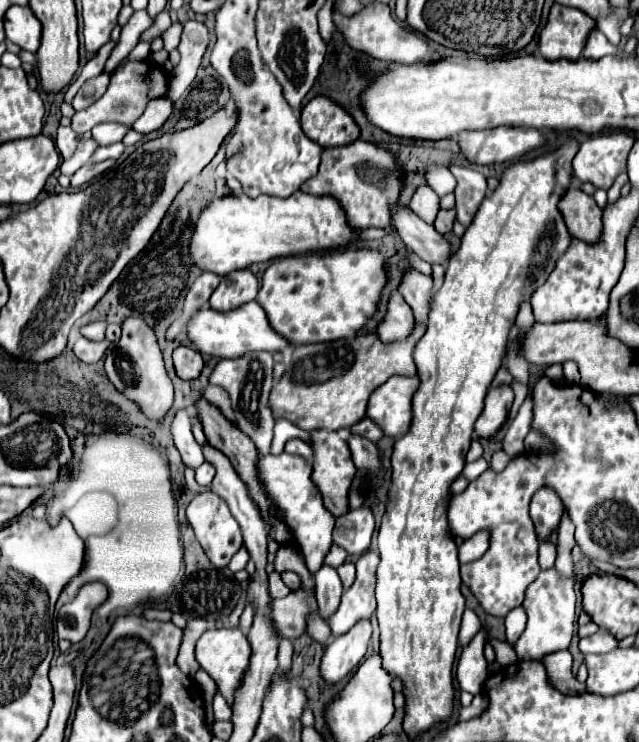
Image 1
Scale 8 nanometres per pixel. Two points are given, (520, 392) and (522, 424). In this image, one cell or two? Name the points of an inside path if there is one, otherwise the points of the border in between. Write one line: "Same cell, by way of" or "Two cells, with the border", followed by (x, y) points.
Two cells, with the border (510, 424), (515, 420), (515, 417), (517, 417), (517, 413), (519, 412), (521, 405), (523, 405), (525, 397), (527, 397), (528, 387)

